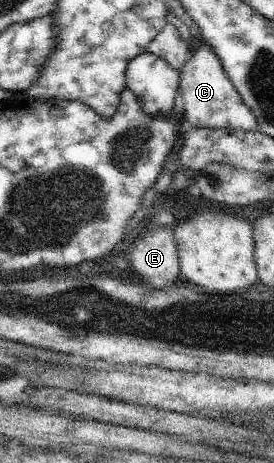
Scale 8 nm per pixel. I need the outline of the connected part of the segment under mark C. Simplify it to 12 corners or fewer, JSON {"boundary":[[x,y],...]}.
{"boundary":[[210,43],[180,71],[184,120],[199,129],[258,131]]}

